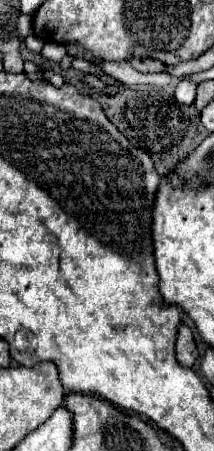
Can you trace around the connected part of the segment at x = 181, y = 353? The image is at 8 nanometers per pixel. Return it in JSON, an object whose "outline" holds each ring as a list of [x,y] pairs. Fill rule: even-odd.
{"outline":[[[180,326],[178,330],[178,340],[176,340],[176,356],[182,366],[192,366],[194,360],[198,358],[198,350],[194,344],[192,330],[188,326]]]}

